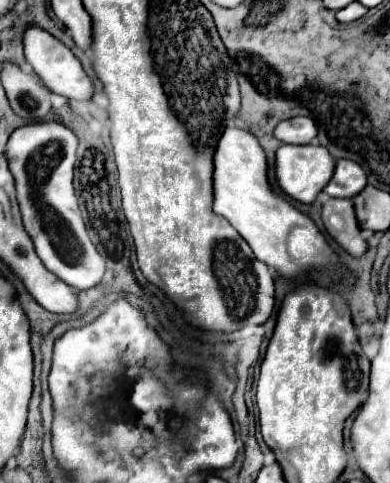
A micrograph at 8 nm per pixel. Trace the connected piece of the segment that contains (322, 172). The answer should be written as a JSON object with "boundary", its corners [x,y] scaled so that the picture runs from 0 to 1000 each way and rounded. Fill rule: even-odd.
{"boundary":[[[718,300],[718,308],[708,313],[708,350],[703,350],[708,379],[738,408],[769,420],[800,420],[810,404],[831,391],[831,383],[846,375],[856,337],[862,329],[826,300]]]}

